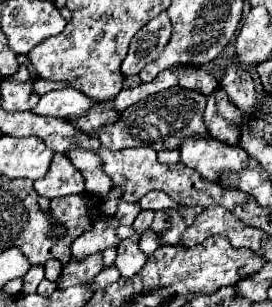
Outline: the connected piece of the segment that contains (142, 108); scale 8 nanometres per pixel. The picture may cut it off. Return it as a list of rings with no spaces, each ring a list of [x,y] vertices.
[[[171,87],[169,91],[159,91],[157,95],[151,95],[147,99],[141,99],[127,107],[117,119],[117,123],[109,123],[107,127],[101,127],[97,131],[97,139],[103,143],[103,147],[117,151],[125,147],[153,147],[155,151],[163,149],[179,149],[183,139],[187,137],[209,137],[209,129],[203,121],[203,111],[209,95],[201,95],[199,91],[189,91],[183,87]]]

